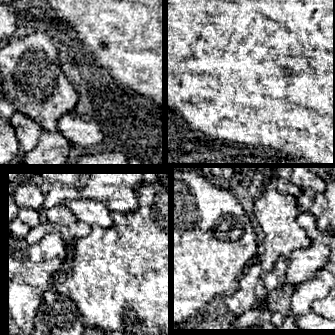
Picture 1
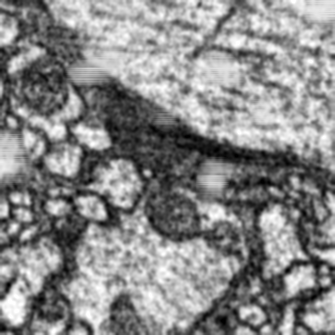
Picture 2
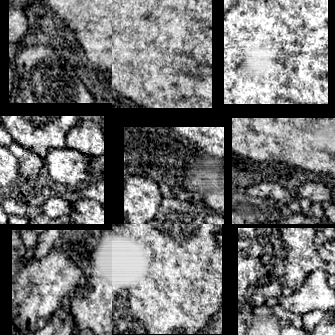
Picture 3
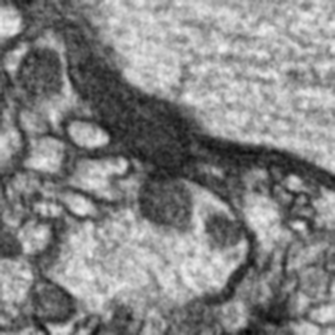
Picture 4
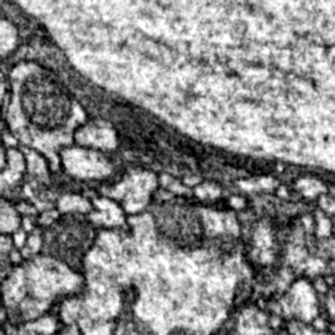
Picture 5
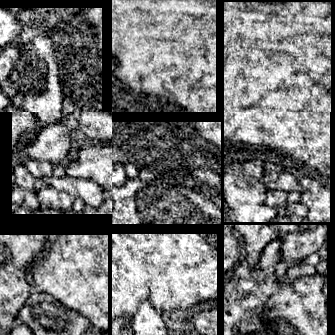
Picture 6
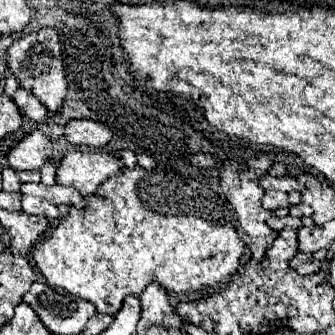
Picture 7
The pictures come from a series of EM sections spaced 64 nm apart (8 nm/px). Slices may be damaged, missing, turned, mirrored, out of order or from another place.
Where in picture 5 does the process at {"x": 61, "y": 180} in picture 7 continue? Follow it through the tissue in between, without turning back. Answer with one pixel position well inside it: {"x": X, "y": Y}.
{"x": 133, "y": 191}

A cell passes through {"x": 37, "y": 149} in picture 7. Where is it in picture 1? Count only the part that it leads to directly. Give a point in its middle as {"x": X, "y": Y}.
{"x": 51, "y": 157}

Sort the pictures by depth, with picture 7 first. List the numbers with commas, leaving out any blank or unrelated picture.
7, 6, 4, 1, 2, 3, 5

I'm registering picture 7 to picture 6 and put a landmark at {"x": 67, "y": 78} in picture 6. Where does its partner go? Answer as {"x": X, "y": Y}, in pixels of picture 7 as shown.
{"x": 77, "y": 70}

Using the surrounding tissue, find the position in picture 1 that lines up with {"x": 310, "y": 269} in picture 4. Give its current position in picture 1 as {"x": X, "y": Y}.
{"x": 316, "y": 263}

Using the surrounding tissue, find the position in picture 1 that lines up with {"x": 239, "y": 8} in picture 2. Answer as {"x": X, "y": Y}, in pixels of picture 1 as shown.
{"x": 236, "y": 3}

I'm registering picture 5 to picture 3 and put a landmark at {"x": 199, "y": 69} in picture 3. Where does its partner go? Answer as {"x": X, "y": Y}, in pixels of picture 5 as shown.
{"x": 211, "y": 73}

